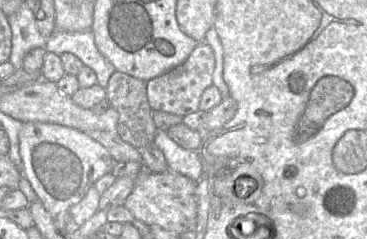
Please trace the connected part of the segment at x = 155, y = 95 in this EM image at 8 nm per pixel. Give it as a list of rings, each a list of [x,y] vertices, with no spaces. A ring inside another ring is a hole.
[[[198,43],[187,60],[166,73],[147,81],[147,98],[152,110],[184,117],[199,110],[201,96],[212,85],[215,57],[206,43]]]

